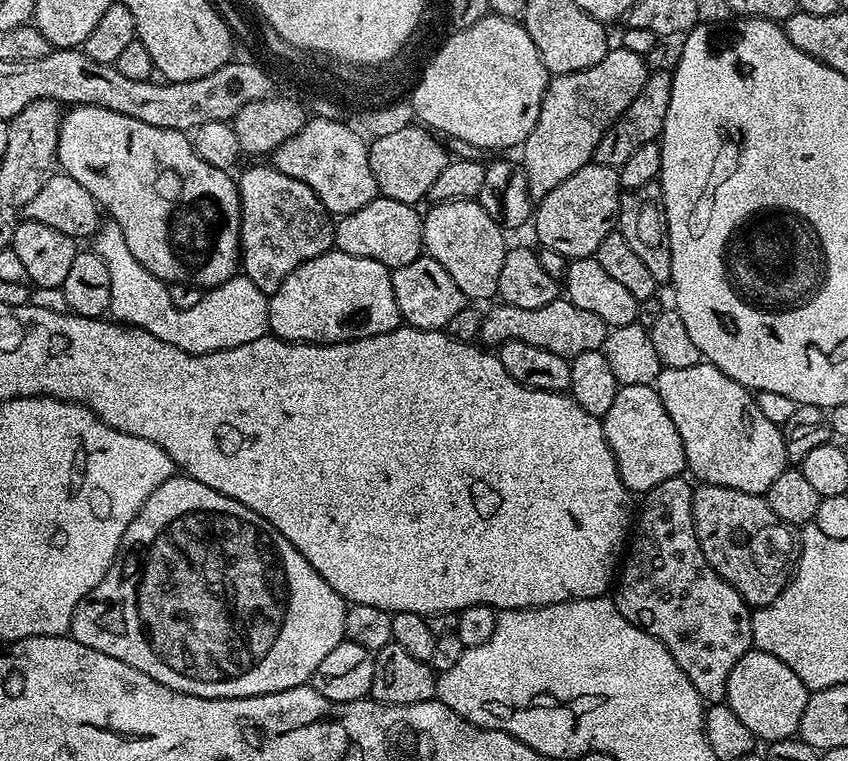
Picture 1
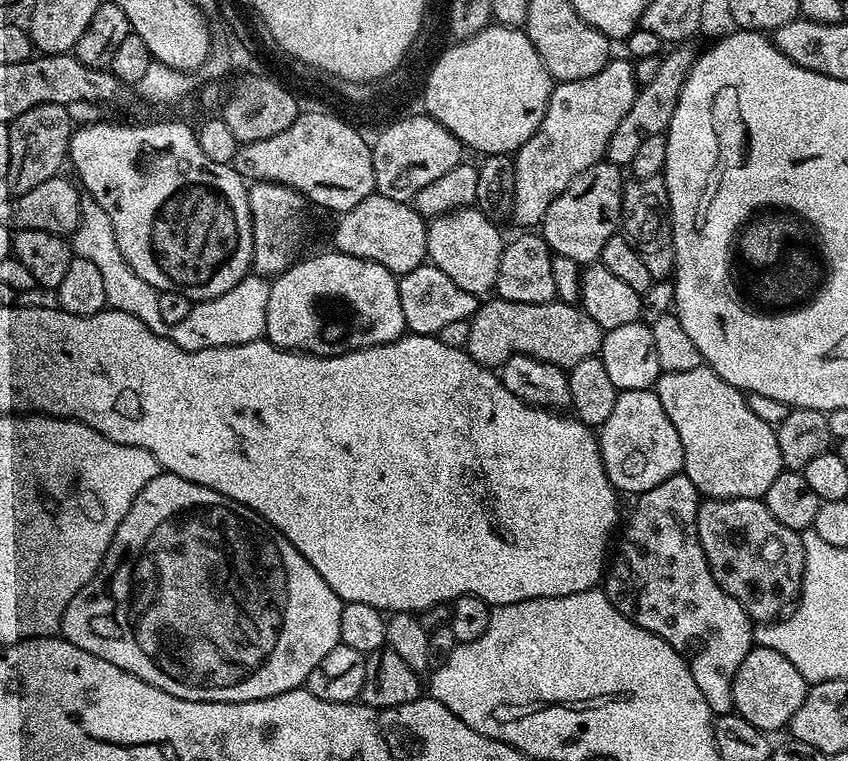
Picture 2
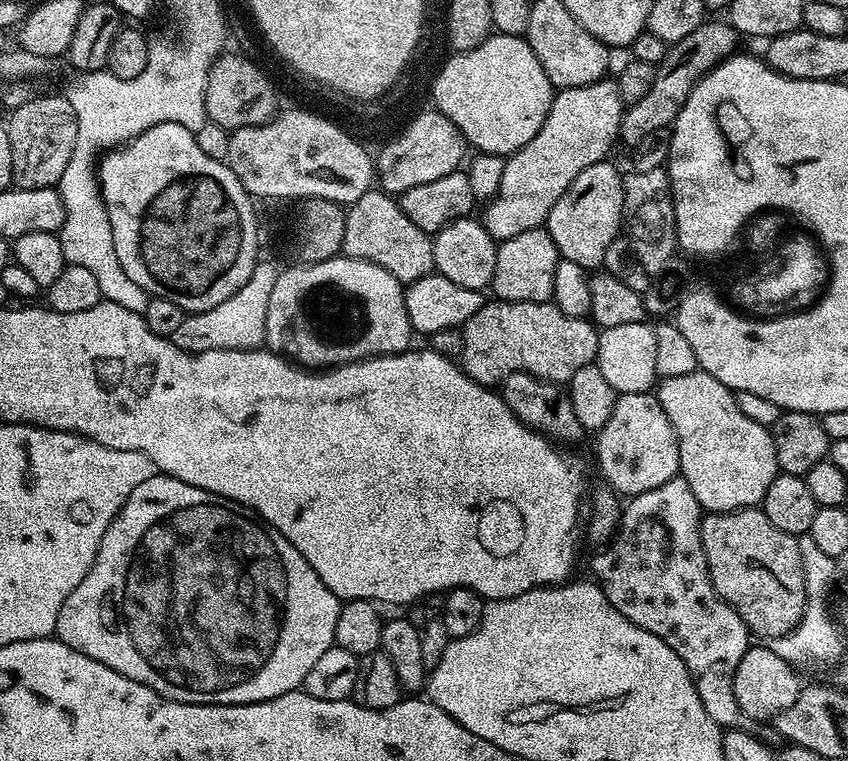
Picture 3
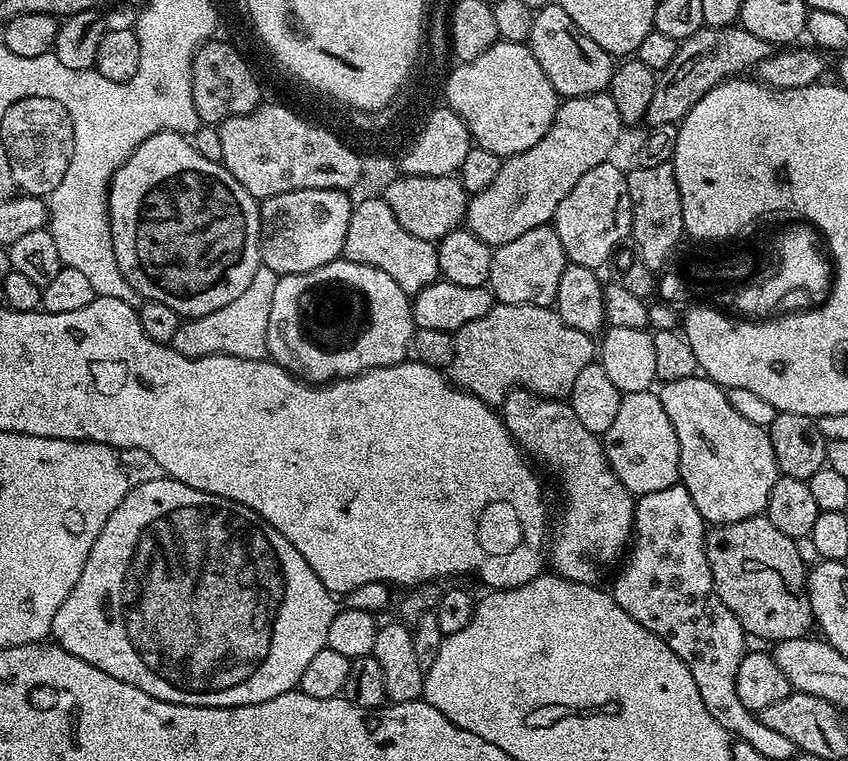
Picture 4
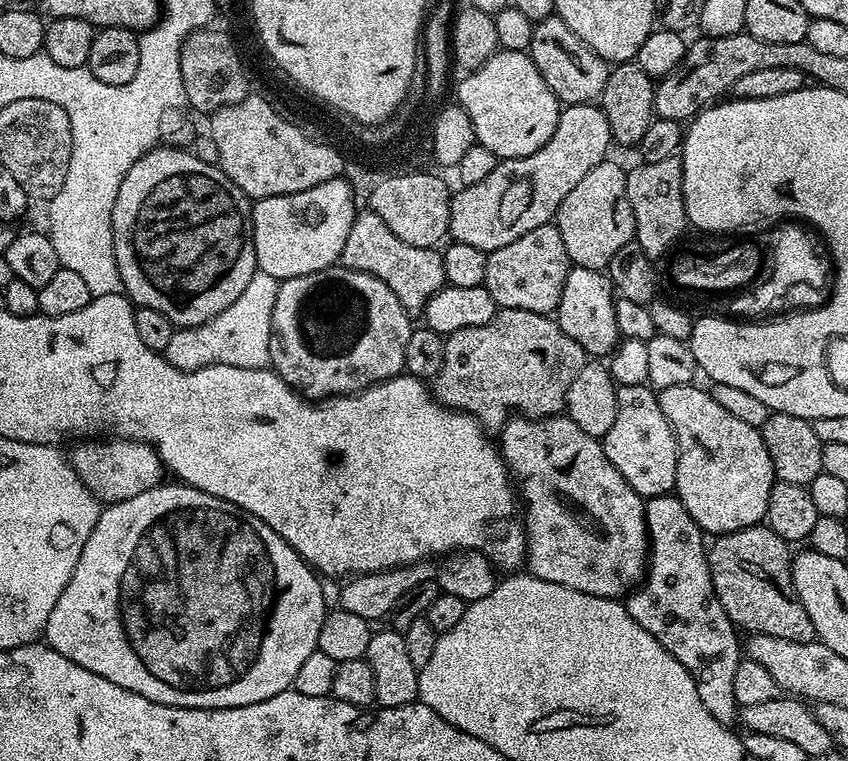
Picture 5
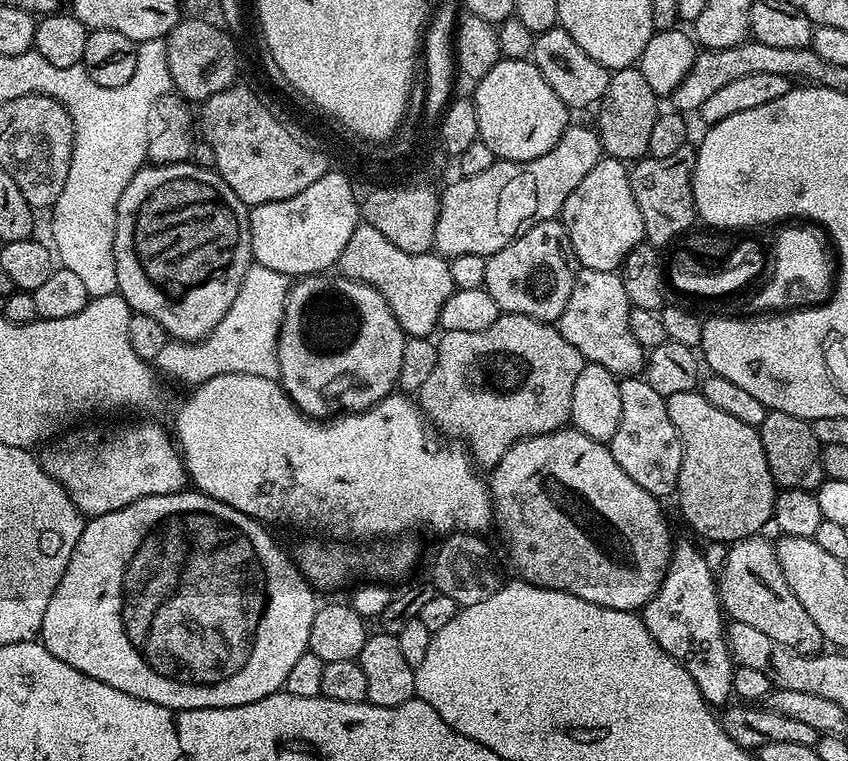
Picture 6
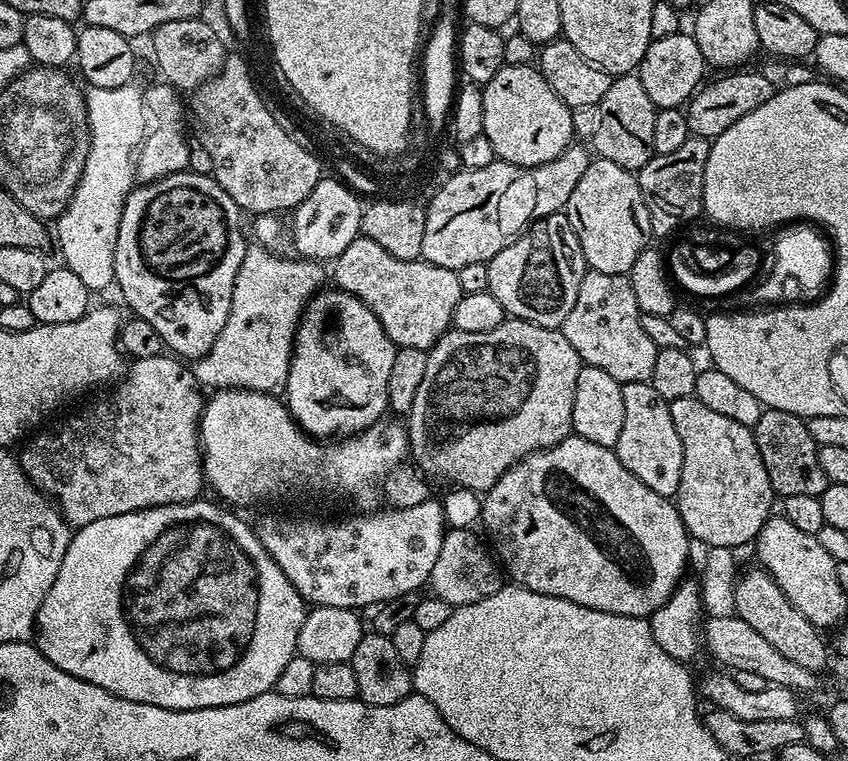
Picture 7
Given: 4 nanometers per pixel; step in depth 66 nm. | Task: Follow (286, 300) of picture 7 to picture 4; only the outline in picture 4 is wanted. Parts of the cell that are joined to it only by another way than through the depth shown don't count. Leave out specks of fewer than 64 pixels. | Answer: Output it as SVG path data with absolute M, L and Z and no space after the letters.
M261 266L254 274L254 282L234 302L214 310L214 314L197 316L181 323L170 347L178 354L194 358L203 356L237 356L247 360L263 360L268 356L266 330L270 322L270 302L274 302L274 286L278 276L274 270Z

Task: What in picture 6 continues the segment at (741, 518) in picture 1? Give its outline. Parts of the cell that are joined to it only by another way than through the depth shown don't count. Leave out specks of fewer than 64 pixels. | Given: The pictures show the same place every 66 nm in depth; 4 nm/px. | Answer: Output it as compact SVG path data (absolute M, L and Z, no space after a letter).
M760 534L747 536L725 551L729 552L724 556L724 565L718 568L717 577L721 609L731 621L755 627L796 653L817 656L825 647L824 635L790 590L782 566L778 566L775 543L764 538Z

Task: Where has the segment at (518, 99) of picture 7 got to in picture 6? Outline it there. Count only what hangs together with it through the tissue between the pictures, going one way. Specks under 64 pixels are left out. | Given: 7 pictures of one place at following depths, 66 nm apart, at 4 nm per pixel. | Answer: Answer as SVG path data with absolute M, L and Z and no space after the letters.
M501 59L482 79L475 81L476 93L471 93L470 98L476 107L478 114L479 139L494 150L494 154L502 160L529 160L546 154L562 138L562 134L570 126L570 109L550 90L546 78L538 74L536 67L532 65L531 59L505 60Z

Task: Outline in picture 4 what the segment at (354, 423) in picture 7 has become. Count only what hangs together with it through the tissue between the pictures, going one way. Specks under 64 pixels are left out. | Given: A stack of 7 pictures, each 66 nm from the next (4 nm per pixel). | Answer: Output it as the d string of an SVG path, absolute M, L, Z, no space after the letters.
M343 258L330 261L328 265L320 266L316 270L310 270L309 273L296 273L290 274L289 276L281 275L277 279L276 285L274 286L274 302L270 302L270 322L268 323L268 329L266 330L266 342L268 343L268 356L278 366L282 366L287 372L291 372L293 376L314 385L327 384L333 380L347 380L350 376L357 376L363 372L369 372L372 368L381 368L382 366L390 366L391 364L401 364L404 359L409 355L412 347L412 333L414 331L414 321L412 318L412 300L410 299L409 293L402 290L402 286L398 286L398 282L394 282L394 278L390 278L390 274L386 274L386 270L378 270L374 266L369 264L359 264L358 262L350 262Z

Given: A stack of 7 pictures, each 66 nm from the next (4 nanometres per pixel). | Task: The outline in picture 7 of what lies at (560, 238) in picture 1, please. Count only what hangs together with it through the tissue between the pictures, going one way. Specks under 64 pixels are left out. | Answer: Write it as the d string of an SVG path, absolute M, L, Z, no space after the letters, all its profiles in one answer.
M596 158L589 163L586 174L574 186L574 194L570 194L566 215L578 234L584 263L593 272L625 275L653 239L650 210L642 198L639 179L615 162Z

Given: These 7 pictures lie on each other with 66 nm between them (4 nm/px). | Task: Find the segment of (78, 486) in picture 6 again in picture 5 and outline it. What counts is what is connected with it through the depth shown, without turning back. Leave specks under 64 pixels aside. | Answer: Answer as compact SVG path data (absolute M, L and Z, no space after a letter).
M104 438L99 442L80 442L76 446L70 452L72 468L96 499L105 505L134 498L134 494L142 494L142 490L150 490L165 479L166 469L156 449L151 444L143 444L141 440Z

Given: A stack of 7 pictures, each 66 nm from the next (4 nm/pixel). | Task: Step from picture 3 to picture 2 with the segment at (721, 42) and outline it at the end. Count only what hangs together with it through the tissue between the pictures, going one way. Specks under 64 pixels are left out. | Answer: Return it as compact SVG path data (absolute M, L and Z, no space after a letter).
M684 42L673 47L672 53L661 59L658 74L654 74L654 79L646 82L637 91L634 106L630 106L630 110L626 110L626 118L622 118L622 122L618 122L618 130L614 130L614 134L610 138L606 153L607 163L617 166L631 165L634 150L638 150L638 146L642 146L642 142L646 142L648 136L661 135L667 129L670 118L676 109L676 101L680 98L682 86L688 77L688 71L692 68L698 55L697 49L692 49L692 46L691 43Z

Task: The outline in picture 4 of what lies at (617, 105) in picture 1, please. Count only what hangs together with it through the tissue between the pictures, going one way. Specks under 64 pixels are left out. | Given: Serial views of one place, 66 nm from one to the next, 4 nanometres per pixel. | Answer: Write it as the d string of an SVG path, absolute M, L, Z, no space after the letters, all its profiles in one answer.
M607 92L590 94L589 96L569 96L557 107L556 117L550 130L541 140L534 142L530 150L522 150L518 154L507 157L501 163L494 182L486 190L475 193L468 201L466 227L482 242L489 246L514 242L518 234L526 234L526 230L534 230L534 226L549 223L558 210L558 202L578 186L578 178L586 174L586 170L594 170L594 166L605 163L620 136L622 121L618 114L618 106L614 106L614 98Z

